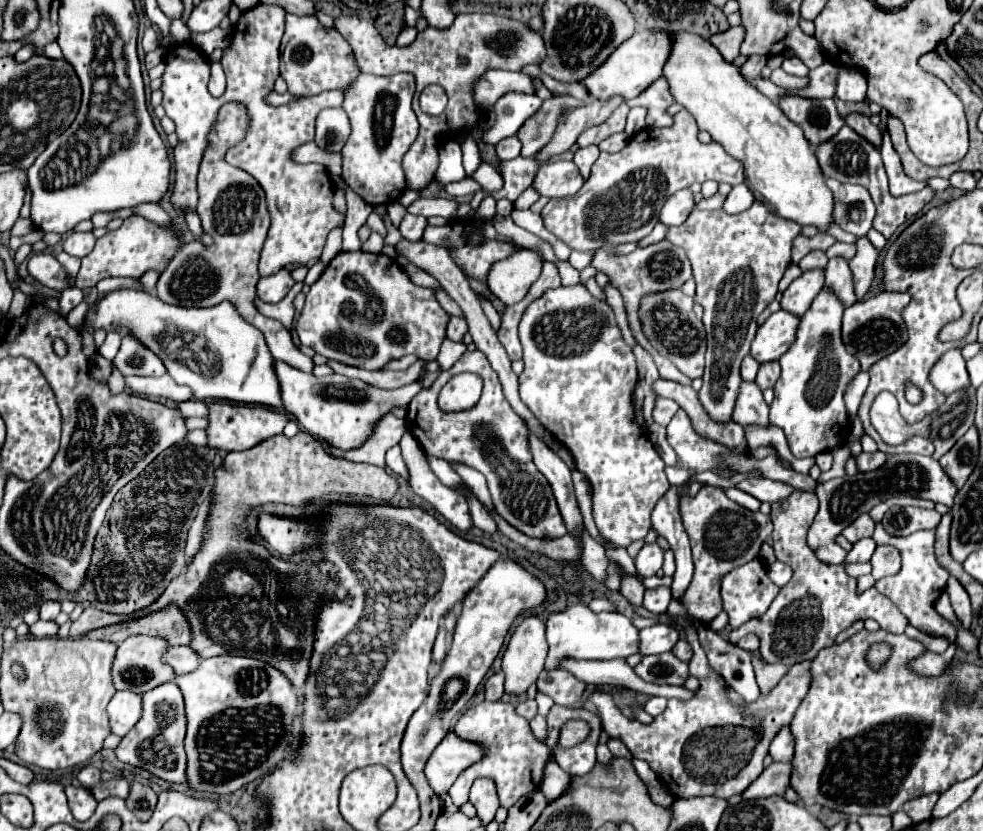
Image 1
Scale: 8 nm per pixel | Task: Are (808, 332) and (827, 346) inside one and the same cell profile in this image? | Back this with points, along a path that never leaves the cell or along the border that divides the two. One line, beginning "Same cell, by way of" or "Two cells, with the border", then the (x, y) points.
Same cell, by way of (816, 344)

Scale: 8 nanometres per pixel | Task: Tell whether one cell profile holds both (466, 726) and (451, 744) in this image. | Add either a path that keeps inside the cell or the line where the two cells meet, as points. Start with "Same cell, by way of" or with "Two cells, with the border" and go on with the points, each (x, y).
Two cells, with the border (448, 794), (459, 774), (485, 757), (485, 748), (481, 746), (481, 743), (465, 740), (455, 731), (451, 730)

